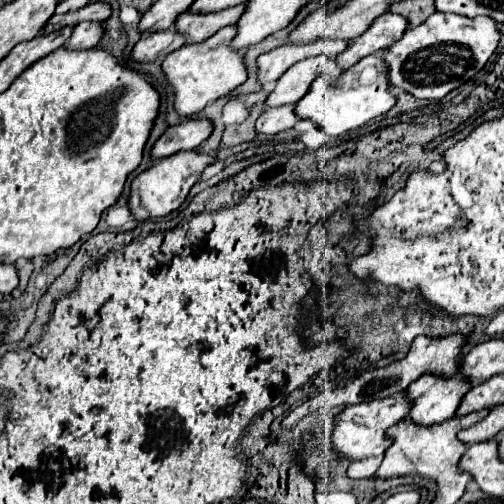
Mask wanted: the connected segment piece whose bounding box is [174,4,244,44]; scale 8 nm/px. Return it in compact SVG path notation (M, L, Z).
M244 4L234 6L234 8L226 8L220 12L212 12L212 14L192 14L192 12L184 12L176 18L174 28L176 32L184 34L188 44L194 42L202 42L208 36L212 36L214 32L218 32L224 26L232 26L238 22L240 14L244 10Z

